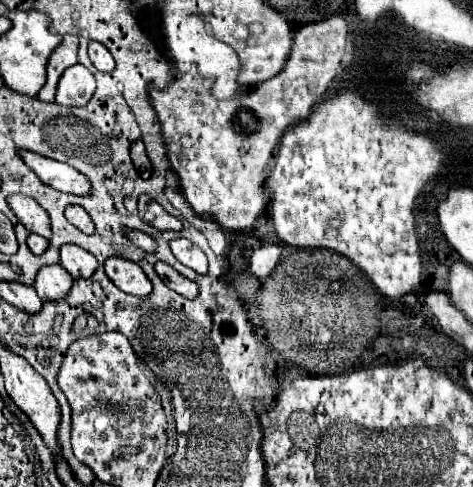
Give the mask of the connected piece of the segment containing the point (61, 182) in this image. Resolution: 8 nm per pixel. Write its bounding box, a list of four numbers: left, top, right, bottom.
[18,150,92,194]

